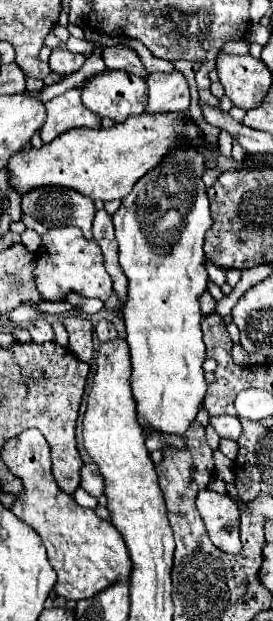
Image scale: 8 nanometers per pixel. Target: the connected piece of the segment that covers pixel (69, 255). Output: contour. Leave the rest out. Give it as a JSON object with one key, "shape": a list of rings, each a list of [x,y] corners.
{"shape":[[[78,227],[48,229],[48,233],[42,235],[42,243],[36,251],[34,279],[38,293],[44,301],[50,303],[64,301],[66,295],[72,291],[82,297],[96,297],[102,301],[106,301],[112,295],[112,279],[110,275],[106,275],[102,251],[98,243],[94,243],[94,239],[84,239]]]}

